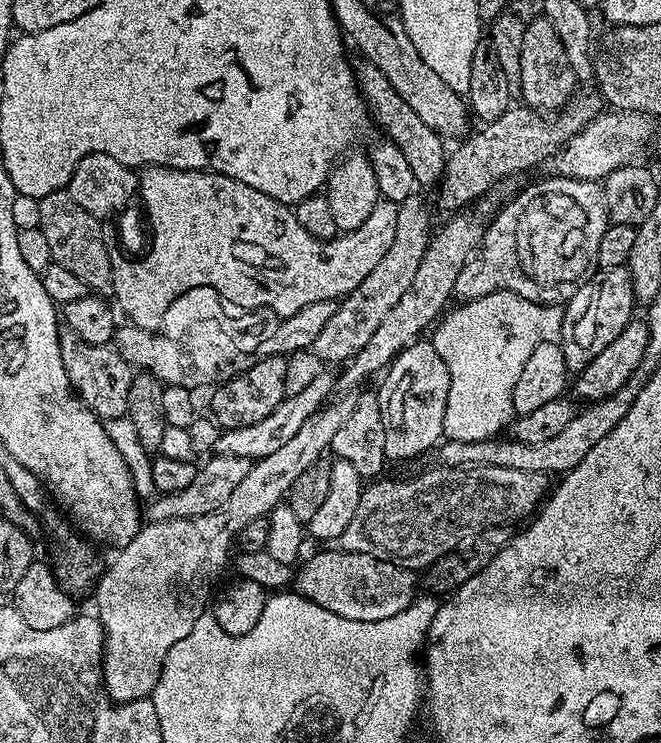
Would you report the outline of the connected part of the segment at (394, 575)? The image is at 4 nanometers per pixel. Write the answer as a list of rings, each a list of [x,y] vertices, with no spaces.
[[[335,546],[329,548],[329,552],[314,553],[295,569],[294,591],[298,595],[334,610],[334,614],[342,614],[342,618],[354,618],[354,622],[378,622],[382,618],[394,618],[394,614],[402,614],[406,606],[415,602],[418,576],[413,569],[403,568],[394,562],[382,562],[370,554],[341,552]]]

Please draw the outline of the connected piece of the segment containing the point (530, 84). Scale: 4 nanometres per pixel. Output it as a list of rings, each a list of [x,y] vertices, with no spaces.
[[[545,18],[529,19],[522,34],[522,54],[520,55],[520,83],[518,91],[524,95],[523,103],[545,114],[555,113],[572,99],[577,91],[578,81],[566,49],[558,38],[554,26]]]

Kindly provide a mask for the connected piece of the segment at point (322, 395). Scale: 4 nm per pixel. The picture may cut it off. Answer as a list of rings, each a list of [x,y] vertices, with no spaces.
[[[321,370],[318,378],[306,386],[306,390],[301,390],[299,394],[293,396],[285,395],[284,401],[276,407],[270,415],[262,418],[262,422],[254,422],[254,426],[242,426],[241,428],[230,428],[221,431],[215,451],[229,456],[241,456],[244,460],[255,462],[274,454],[274,450],[282,450],[298,430],[302,430],[302,422],[306,422],[315,412],[320,411],[329,401],[328,394],[334,388],[334,376],[328,370]]]

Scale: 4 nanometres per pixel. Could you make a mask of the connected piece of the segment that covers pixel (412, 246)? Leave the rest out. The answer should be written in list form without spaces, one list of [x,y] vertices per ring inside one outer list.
[[[420,194],[407,196],[399,201],[396,210],[396,229],[394,230],[394,243],[390,250],[386,250],[382,262],[366,274],[366,278],[356,287],[355,292],[343,297],[337,303],[334,316],[330,318],[326,326],[319,331],[318,338],[314,339],[310,351],[321,362],[346,362],[370,342],[374,330],[378,330],[382,318],[386,318],[391,308],[410,290],[410,282],[414,282],[414,274],[418,274],[418,266],[422,266],[424,255],[428,249],[428,241],[432,239],[432,216],[428,213],[428,204],[420,197]]]

